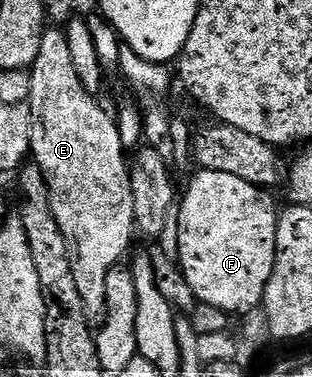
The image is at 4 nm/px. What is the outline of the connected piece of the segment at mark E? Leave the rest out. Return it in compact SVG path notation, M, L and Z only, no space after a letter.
M51 27L41 39L41 51L31 64L29 73L29 116L31 119L31 151L34 164L41 167L45 183L49 187L49 203L53 207L53 219L61 227L71 246L71 266L77 291L81 294L83 306L89 311L106 310L105 281L109 271L120 264L131 245L131 236L136 236L133 191L129 157L121 143L116 118L111 117L98 105L96 98L81 83L77 70L73 67L73 55L69 51L69 39L59 27Z

